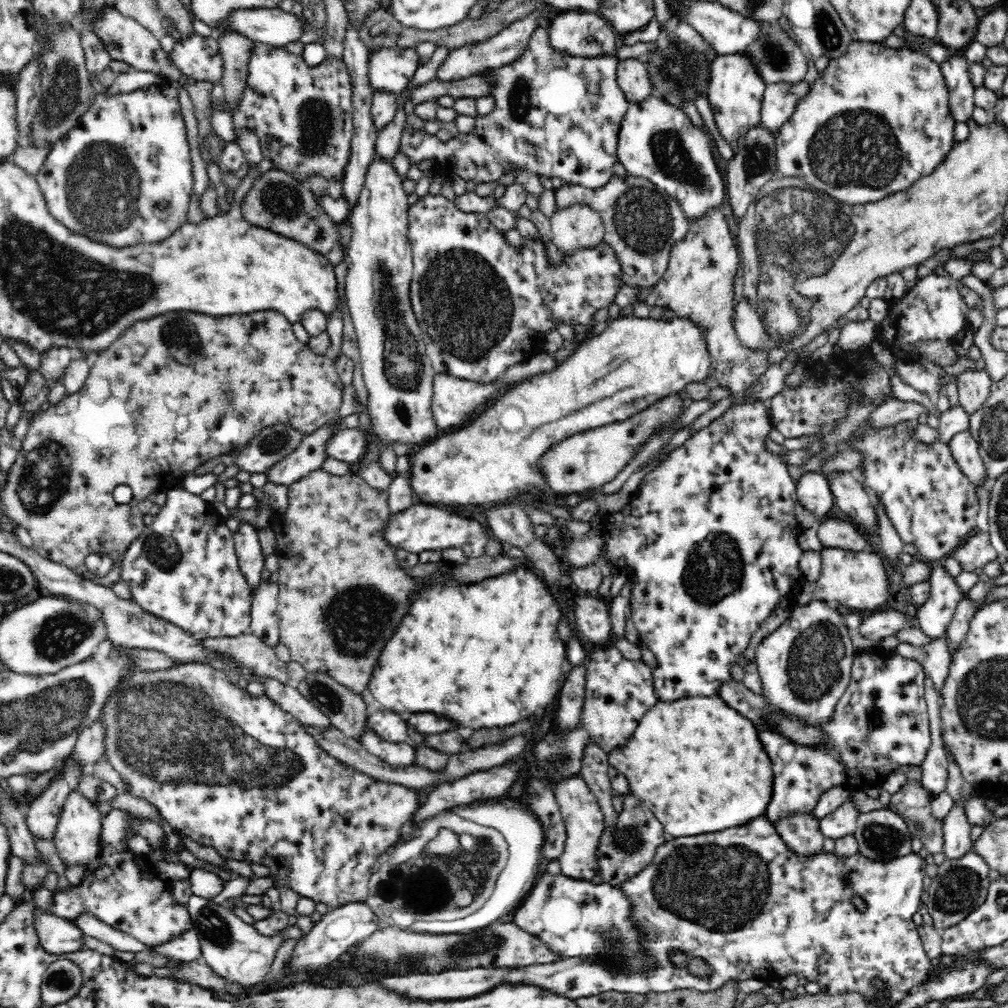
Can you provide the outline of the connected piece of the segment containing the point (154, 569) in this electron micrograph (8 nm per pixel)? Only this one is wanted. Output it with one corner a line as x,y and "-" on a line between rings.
183,486
166,489
167,500
154,515
152,525
135,542
130,544
118,566
121,580
128,582
132,600
146,612
158,616
191,632
203,639
228,637
250,631
251,604
253,598
249,592
245,577
238,568
235,554
234,533
228,529
227,516
200,495
188,492

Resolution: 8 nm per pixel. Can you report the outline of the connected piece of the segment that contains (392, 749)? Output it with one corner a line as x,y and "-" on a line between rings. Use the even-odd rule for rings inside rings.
368,726
361,736
361,744
374,756
382,759
386,764
396,768
414,766
417,750
415,745
409,742
388,742
382,740

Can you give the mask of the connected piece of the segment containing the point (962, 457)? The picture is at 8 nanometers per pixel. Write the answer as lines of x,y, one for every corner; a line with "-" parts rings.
969,430
955,434
949,440
949,447
960,470
976,486
988,484
991,480
979,453
979,446

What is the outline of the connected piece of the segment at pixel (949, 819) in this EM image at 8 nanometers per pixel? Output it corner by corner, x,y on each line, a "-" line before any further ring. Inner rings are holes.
962,802
956,803
943,818
943,846
945,858
958,860
972,849
970,839
972,825
966,819

